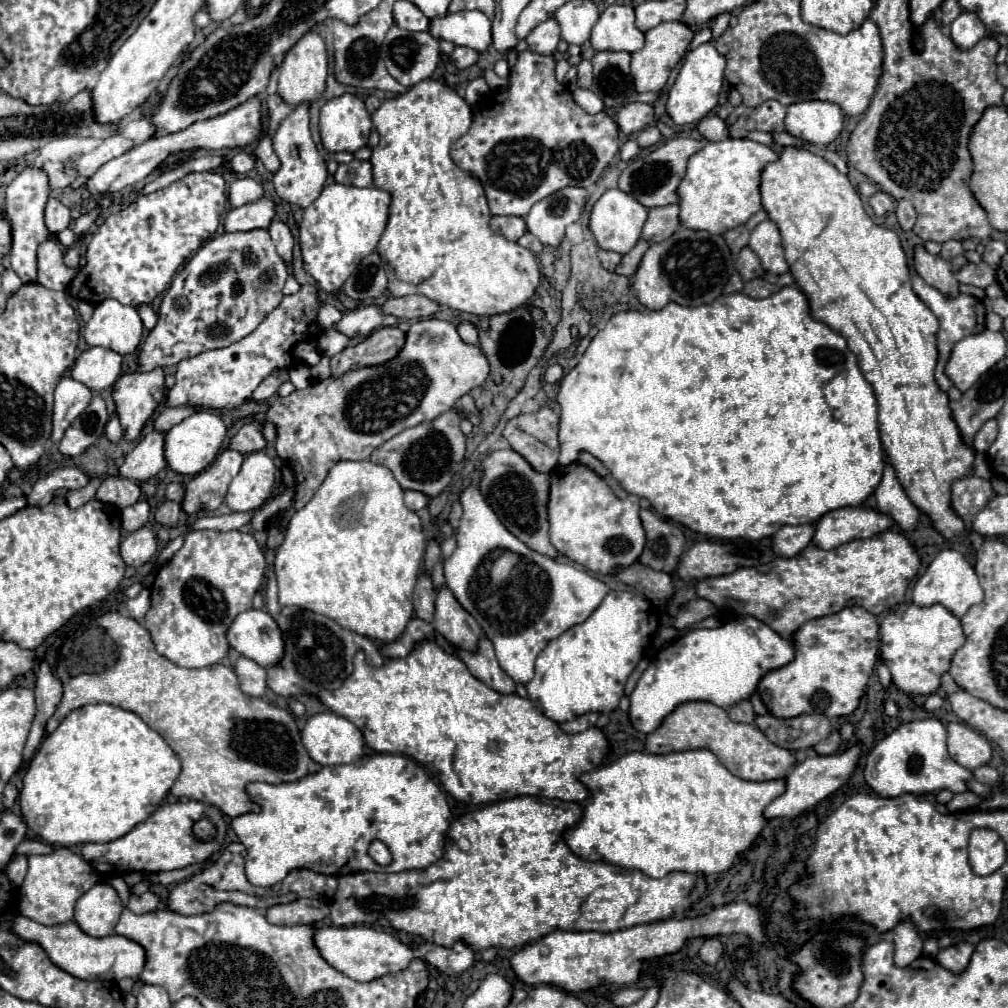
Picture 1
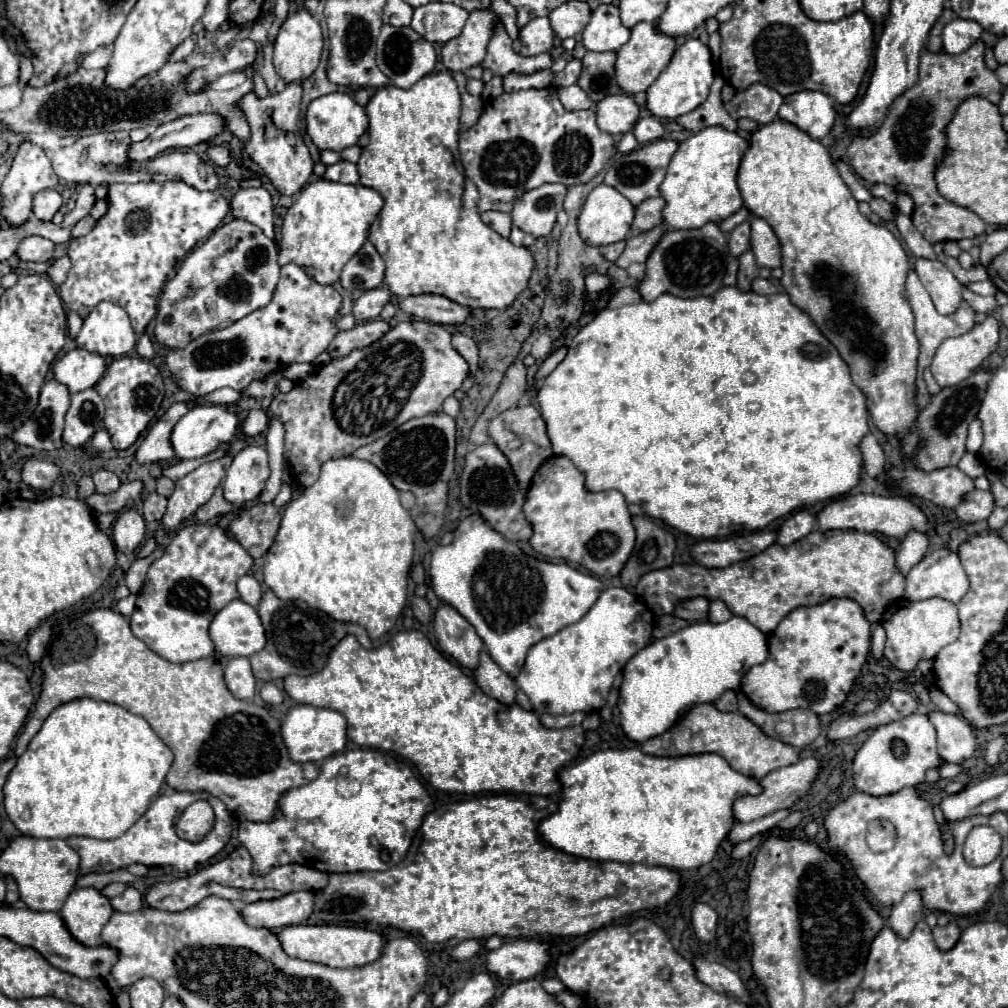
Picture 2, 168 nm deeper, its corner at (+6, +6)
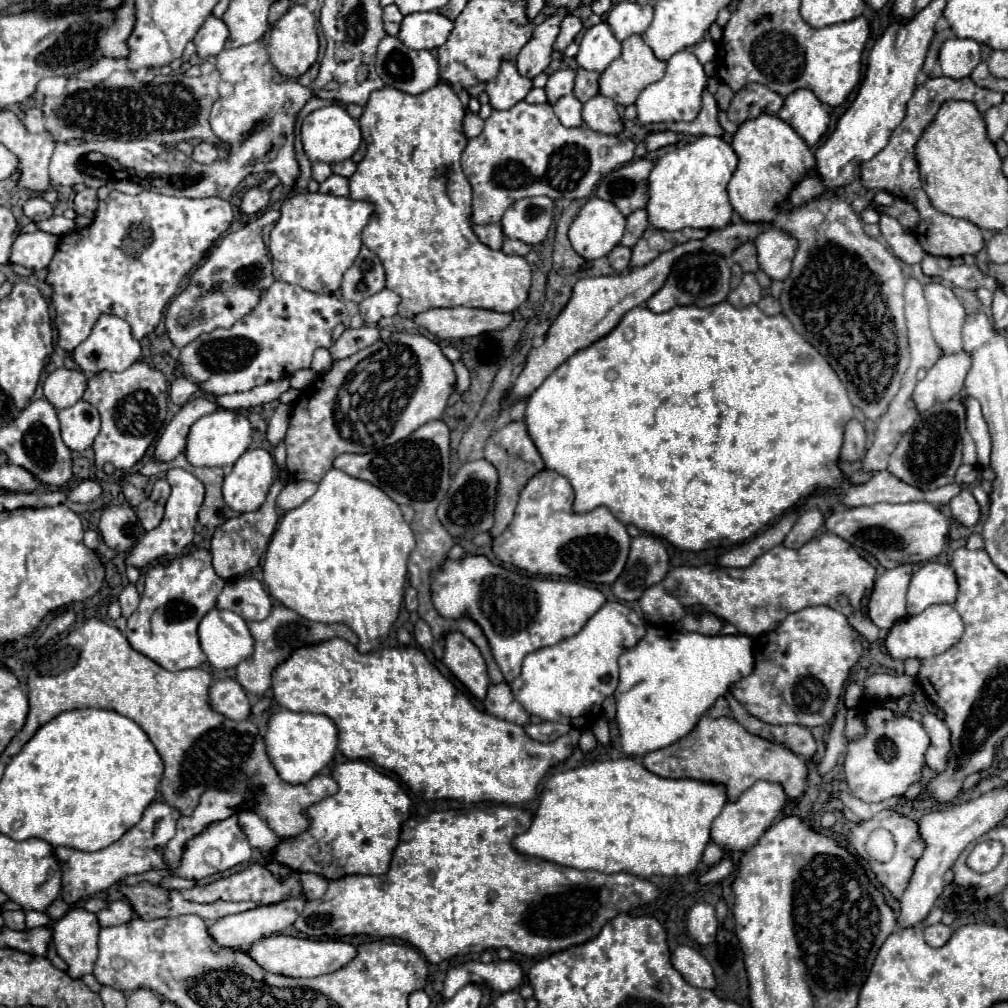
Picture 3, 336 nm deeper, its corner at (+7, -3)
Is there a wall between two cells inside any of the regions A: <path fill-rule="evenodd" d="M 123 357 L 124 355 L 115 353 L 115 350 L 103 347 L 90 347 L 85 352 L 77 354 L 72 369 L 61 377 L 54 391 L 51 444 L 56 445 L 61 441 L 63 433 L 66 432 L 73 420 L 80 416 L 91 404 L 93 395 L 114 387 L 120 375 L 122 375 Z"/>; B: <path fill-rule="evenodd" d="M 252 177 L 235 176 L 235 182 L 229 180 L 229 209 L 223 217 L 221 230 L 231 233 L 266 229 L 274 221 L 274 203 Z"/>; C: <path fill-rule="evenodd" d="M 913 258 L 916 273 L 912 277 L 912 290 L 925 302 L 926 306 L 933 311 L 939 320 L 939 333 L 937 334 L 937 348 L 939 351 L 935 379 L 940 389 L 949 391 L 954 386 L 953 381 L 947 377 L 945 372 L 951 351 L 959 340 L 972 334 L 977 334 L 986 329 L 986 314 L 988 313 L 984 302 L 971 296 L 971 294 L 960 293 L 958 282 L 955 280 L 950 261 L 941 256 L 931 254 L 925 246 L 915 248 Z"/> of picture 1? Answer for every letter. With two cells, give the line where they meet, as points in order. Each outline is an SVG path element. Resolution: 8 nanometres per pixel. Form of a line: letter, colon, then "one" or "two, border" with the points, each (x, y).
A: two, border (67, 373), (75, 379), (82, 381), (95, 393)
B: two, border (265, 195), (257, 201), (229, 208)
C: two, border (915, 274), (944, 293), (951, 296), (959, 293)

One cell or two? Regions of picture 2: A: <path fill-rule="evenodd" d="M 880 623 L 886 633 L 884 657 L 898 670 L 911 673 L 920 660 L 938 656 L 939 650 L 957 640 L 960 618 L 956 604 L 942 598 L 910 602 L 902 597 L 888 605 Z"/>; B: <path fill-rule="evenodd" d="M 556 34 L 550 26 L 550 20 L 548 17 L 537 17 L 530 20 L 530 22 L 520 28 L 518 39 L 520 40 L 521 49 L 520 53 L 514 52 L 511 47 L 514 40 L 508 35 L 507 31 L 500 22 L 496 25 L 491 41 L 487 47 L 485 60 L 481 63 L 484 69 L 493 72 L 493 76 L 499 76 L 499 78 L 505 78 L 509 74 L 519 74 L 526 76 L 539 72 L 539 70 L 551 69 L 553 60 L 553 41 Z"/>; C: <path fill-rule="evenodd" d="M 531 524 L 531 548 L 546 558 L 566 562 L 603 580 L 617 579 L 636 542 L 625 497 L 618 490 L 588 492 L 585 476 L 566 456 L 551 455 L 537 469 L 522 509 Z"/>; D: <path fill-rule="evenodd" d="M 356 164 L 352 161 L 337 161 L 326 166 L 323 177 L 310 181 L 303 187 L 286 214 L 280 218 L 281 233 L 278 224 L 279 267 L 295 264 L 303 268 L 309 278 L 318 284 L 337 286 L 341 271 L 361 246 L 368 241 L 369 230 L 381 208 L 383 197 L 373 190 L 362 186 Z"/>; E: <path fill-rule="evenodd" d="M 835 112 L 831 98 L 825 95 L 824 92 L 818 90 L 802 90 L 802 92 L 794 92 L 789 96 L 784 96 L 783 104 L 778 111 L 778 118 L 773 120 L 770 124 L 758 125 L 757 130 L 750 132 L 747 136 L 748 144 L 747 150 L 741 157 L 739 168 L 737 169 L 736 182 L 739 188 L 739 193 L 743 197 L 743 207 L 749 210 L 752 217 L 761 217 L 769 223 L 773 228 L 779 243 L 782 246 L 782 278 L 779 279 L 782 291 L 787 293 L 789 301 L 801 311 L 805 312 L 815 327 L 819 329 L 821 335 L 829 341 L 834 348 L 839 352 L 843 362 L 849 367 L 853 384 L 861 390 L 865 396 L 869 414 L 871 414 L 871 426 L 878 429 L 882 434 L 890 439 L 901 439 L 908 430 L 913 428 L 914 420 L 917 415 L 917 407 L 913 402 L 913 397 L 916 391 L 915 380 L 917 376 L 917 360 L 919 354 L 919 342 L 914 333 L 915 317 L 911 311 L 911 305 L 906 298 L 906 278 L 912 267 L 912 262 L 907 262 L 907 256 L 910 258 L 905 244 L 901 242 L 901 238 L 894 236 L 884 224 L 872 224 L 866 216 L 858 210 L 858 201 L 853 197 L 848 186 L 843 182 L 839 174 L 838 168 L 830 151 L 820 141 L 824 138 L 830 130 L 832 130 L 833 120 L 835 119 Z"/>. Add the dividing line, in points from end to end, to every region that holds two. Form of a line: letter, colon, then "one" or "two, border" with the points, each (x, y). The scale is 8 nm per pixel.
A: one
B: two, border (552, 52), (543, 52), (530, 56), (519, 54)
C: one
D: two, border (322, 177), (343, 183), (358, 183)
E: two, border (778, 118), (794, 123), (819, 141)

